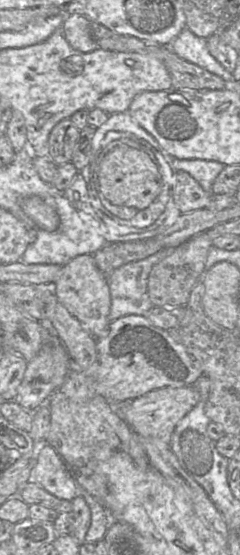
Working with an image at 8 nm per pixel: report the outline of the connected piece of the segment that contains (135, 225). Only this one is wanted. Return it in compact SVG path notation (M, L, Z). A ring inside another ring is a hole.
M136 140L141 145L141 150L146 152L158 166L162 186L161 191L155 201L147 208L139 210L139 212L131 219L124 220L114 216L110 213L110 217L106 216L101 210L96 210L96 215L99 220L99 233L109 243L127 242L153 238L154 236L164 232L171 227L182 214L177 207L174 199L174 192L176 186L177 170L172 167L172 157L165 151L160 151L154 145L150 146L144 140Z

